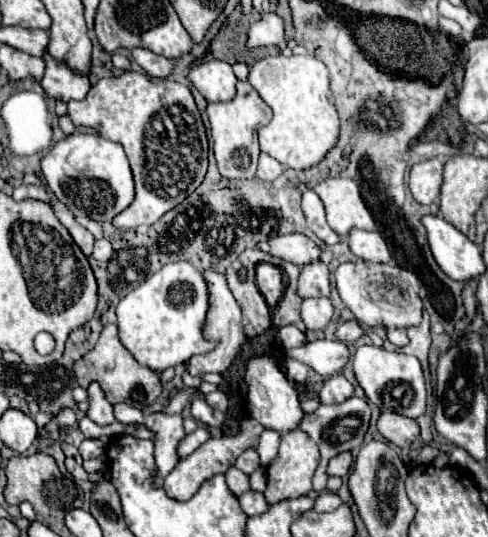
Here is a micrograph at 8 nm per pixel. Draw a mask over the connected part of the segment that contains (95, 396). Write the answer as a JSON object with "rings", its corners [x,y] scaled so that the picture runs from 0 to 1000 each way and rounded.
{"rings":[[[186,711],[186,715],[178,719],[178,734],[182,734],[182,741],[178,741],[178,749],[182,749],[178,775],[182,775],[191,786],[207,790],[207,793],[236,786],[232,756],[219,749],[219,741],[215,741],[215,734],[211,734],[211,726],[207,726],[207,719],[203,719],[199,711]]]}

